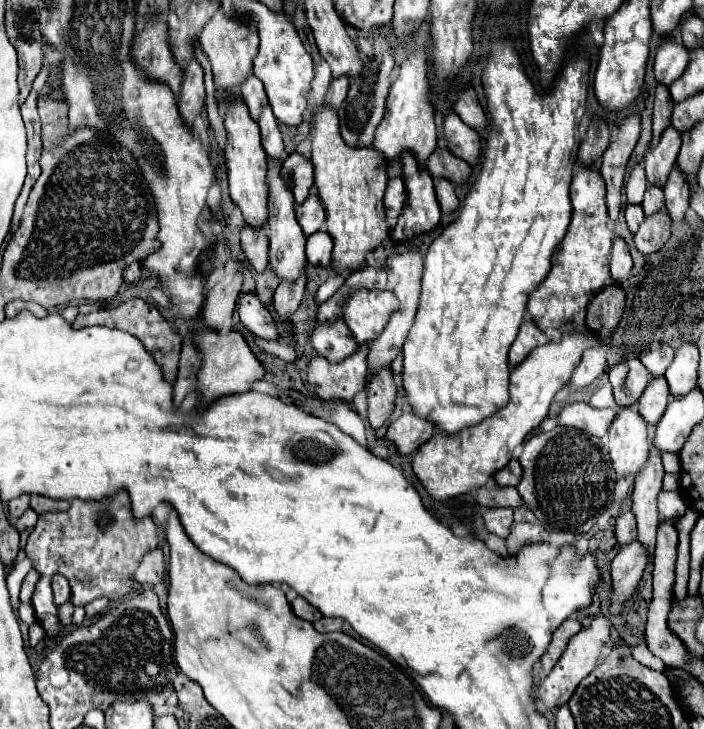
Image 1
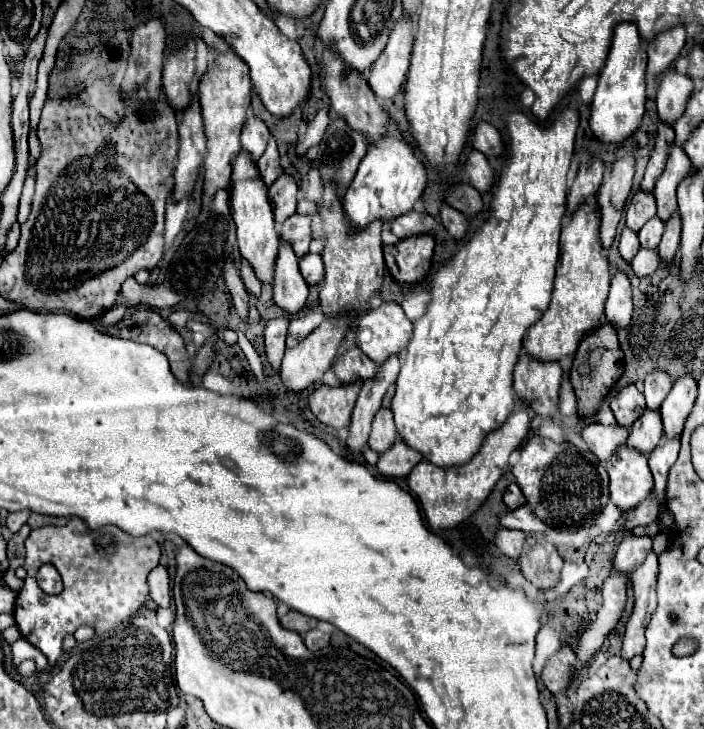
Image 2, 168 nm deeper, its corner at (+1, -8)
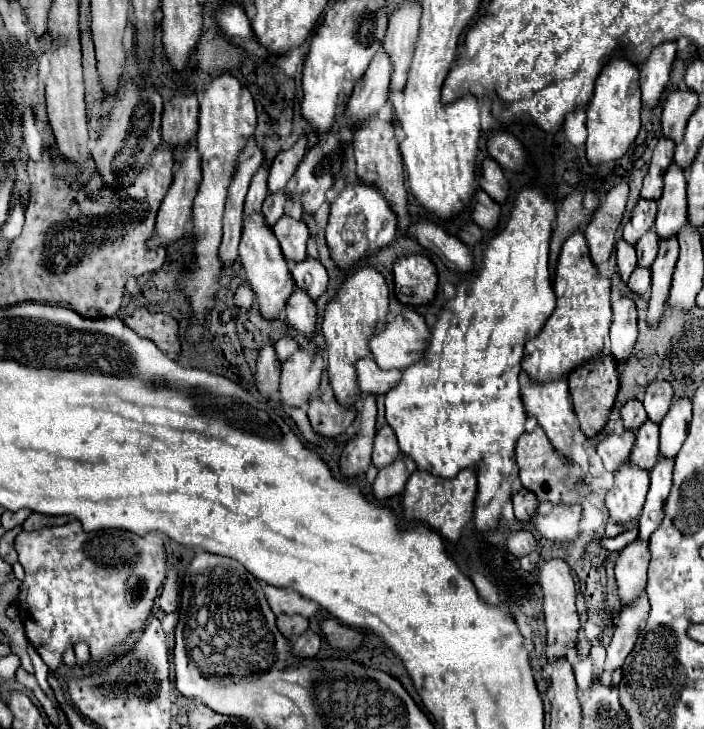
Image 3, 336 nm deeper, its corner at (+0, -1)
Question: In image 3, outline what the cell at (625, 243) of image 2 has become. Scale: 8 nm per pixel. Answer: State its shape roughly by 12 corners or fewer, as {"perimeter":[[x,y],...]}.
{"perimeter":[[617,241],[617,269],[623,281],[637,265],[635,247]]}

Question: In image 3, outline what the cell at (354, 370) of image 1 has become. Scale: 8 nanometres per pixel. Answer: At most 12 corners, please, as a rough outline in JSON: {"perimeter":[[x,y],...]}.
{"perimeter":[[311,399],[311,427],[337,437],[355,421],[355,407]]}

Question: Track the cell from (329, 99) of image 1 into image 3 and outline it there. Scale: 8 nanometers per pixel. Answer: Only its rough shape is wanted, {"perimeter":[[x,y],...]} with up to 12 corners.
{"perimeter":[[307,135],[273,159],[269,191],[281,191],[307,153]]}

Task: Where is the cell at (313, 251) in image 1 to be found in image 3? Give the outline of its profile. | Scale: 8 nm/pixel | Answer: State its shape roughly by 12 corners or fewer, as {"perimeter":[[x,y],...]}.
{"perimeter":[[315,257],[291,269],[297,287],[313,299],[327,287],[327,271]]}

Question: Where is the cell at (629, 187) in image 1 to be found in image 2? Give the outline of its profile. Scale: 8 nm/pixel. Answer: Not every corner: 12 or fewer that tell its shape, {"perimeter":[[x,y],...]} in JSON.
{"perimeter":[[640,190],[626,208],[626,226],[640,232],[656,216],[654,196]]}

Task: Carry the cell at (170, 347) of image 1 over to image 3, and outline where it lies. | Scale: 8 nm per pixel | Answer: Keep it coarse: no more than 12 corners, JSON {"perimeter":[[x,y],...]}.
{"perimeter":[[145,307],[123,319],[171,359],[181,355],[179,323]]}

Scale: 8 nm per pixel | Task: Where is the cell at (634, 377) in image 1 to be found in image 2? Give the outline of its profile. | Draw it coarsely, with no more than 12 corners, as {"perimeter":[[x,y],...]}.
{"perimeter":[[634,384],[612,398],[616,422],[630,428],[646,404]]}

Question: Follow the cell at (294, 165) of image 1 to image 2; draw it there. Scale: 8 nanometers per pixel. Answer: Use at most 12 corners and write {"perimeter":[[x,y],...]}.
{"perimeter":[[282,174],[268,188],[274,220],[296,212],[298,184]]}

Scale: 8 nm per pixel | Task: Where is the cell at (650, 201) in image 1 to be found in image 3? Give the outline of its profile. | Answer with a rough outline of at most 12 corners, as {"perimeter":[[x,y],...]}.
{"perimeter":[[649,229],[635,245],[637,263],[651,267],[659,237]]}

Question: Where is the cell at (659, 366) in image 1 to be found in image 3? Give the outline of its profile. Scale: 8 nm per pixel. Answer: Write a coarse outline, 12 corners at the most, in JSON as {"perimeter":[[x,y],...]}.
{"perimeter":[[651,381],[643,397],[649,419],[659,423],[669,411],[673,389]]}

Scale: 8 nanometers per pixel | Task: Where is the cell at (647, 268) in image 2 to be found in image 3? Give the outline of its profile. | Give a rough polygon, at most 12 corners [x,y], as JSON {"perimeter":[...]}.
{"perimeter":[[639,267],[629,277],[631,291],[643,295],[651,287],[649,267]]}

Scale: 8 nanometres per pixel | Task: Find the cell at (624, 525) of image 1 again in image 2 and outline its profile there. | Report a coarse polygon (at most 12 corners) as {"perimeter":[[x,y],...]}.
{"perimeter":[[628,532],[616,550],[614,568],[630,576],[652,550],[652,538]]}

